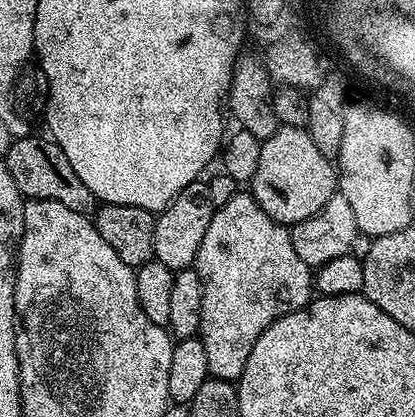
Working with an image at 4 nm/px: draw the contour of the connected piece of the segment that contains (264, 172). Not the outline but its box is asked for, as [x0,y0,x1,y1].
[248,125,338,228]

